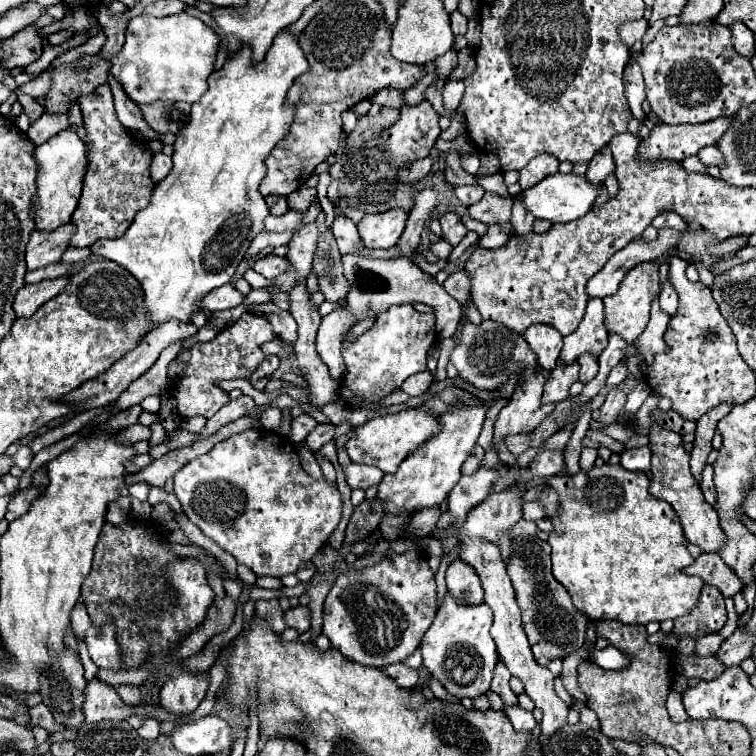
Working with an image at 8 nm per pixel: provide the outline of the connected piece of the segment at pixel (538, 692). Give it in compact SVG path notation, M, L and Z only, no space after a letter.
M465 538L461 544L463 544L463 550L461 550L459 558L465 560L469 566L473 566L477 570L477 574L479 574L479 578L483 582L485 602L491 606L491 610L495 614L495 620L493 620L493 626L491 626L491 636L493 636L493 640L497 644L497 652L503 658L503 662L509 668L509 672L523 682L525 694L535 702L537 708L543 710L541 728L543 728L545 736L551 736L557 728L561 728L567 722L567 704L553 690L555 676L547 668L539 666L535 662L535 658L533 658L533 652L529 648L529 640L527 640L525 630L521 626L521 610L519 610L517 600L515 600L515 590L513 590L511 580L509 580L509 576L505 572L505 564L501 560L499 548L495 548L495 544L485 542L481 538Z

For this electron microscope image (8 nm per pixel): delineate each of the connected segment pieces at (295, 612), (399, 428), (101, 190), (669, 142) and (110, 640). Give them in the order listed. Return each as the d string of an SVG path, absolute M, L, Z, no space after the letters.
M297 606L297 608L289 608L285 612L285 622L287 626L299 630L301 634L307 632L311 628L311 612L307 606Z
M423 406L409 408L397 414L383 414L377 418L371 418L363 426L353 428L353 436L347 440L345 450L355 464L369 464L377 466L381 472L391 474L399 468L399 464L413 452L417 446L421 446L425 440L435 436L439 432L439 420L437 416L429 414Z
M101 84L101 88L97 88L95 92L79 96L77 102L81 106L83 124L87 130L89 166L79 206L73 212L73 224L77 226L77 232L71 238L71 246L85 248L103 238L113 240L123 236L133 224L135 214L149 204L155 182L149 174L151 152L143 148L135 136L127 134L121 122L117 120L109 84Z
M719 118L695 126L667 126L659 124L651 130L651 136L641 140L637 150L641 160L685 160L687 156L695 156L701 148L717 144L717 140L731 128L731 118Z
M105 624L101 628L91 626L87 630L87 640L85 640L89 654L93 658L93 662L99 668L111 668L111 670L119 670L123 668L123 660L119 654L119 644L115 640L115 630L111 624Z

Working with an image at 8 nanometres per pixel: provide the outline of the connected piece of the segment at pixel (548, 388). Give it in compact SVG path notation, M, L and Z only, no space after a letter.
M559 360L557 368L551 370L549 380L545 382L545 392L543 392L543 404L547 402L557 402L557 400L567 400L569 398L569 386L579 380L579 364L565 364Z

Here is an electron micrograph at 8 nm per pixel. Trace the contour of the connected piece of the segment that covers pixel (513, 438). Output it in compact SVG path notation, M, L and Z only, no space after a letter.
M525 432L525 434L509 434L507 438L505 438L505 444L507 444L507 448L509 448L509 452L511 454L515 454L515 456L519 456L519 454L523 454L527 448L531 448L531 432Z

